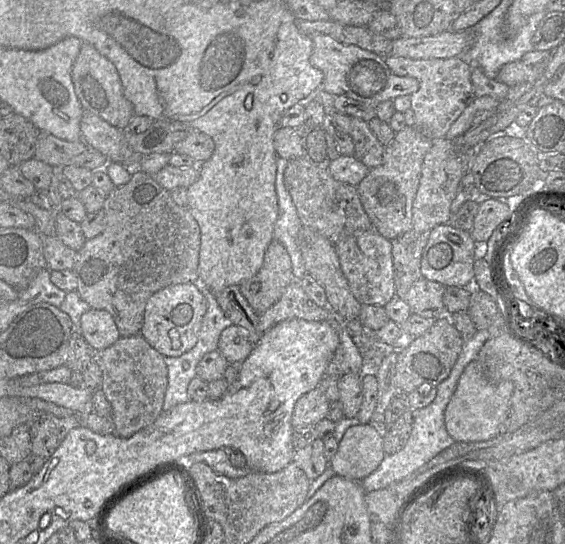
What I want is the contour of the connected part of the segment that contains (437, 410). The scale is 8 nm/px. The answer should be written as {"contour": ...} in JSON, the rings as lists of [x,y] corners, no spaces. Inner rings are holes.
{"contour":[[[483,329],[478,330],[470,340],[464,342],[462,351],[453,366],[450,375],[436,387],[437,395],[434,401],[424,408],[413,410],[414,423],[406,445],[395,454],[385,455],[377,469],[360,481],[365,492],[386,489],[391,484],[401,481],[456,442],[446,430],[444,412],[456,390],[459,378],[465,367],[471,361],[477,360],[479,351],[484,343],[490,338],[491,336],[488,329]]]}

